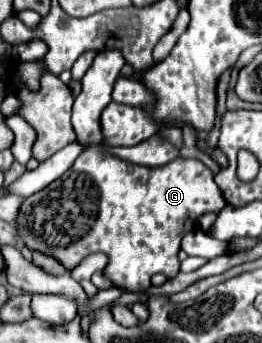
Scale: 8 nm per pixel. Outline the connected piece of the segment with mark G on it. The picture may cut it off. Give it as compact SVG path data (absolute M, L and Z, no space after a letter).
M119 49L99 51L93 65L81 79L83 91L75 99L73 105L73 129L77 133L77 141L89 141L87 147L81 151L77 161L71 165L67 173L63 173L57 181L47 185L43 191L25 199L21 205L21 213L17 217L17 227L21 233L21 243L29 249L37 249L45 255L53 255L65 267L75 267L81 263L83 257L89 253L103 251L109 255L109 265L105 273L111 275L125 275L125 285L121 289L127 291L145 291L151 287L151 277L155 273L175 273L179 269L179 245L185 233L195 229L195 219L207 211L221 211L227 203L213 181L213 173L197 159L181 159L161 165L161 167L145 167L123 161L111 153L107 153L99 141L103 141L101 133L101 111L111 103L113 85L125 65L125 57Z

